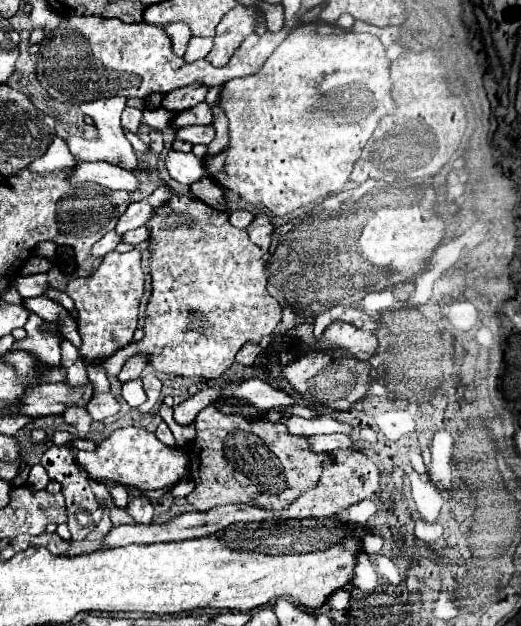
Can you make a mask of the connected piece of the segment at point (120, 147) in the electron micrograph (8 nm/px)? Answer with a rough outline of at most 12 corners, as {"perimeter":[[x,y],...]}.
{"perimeter":[[122,96],[82,102],[98,140],[68,140],[78,162],[104,160],[138,170],[122,134]]}

